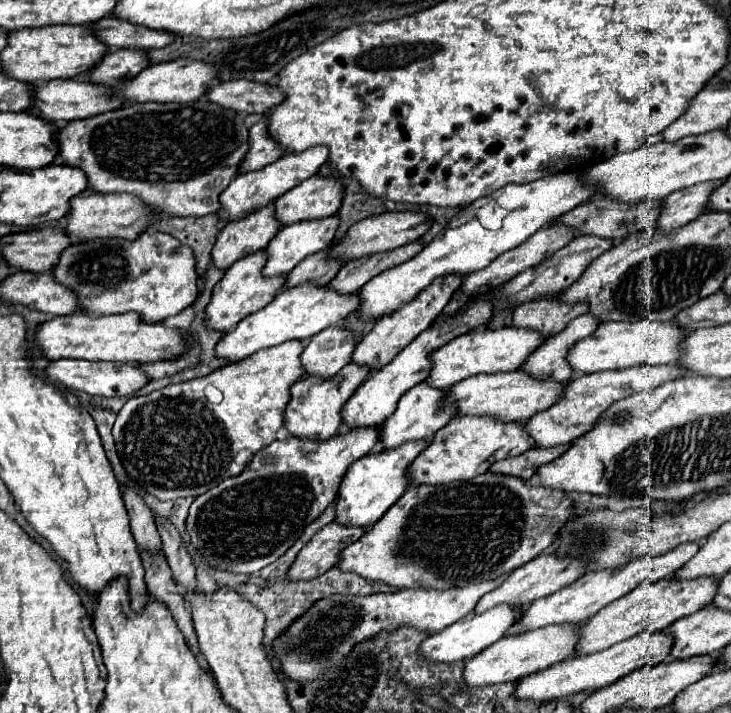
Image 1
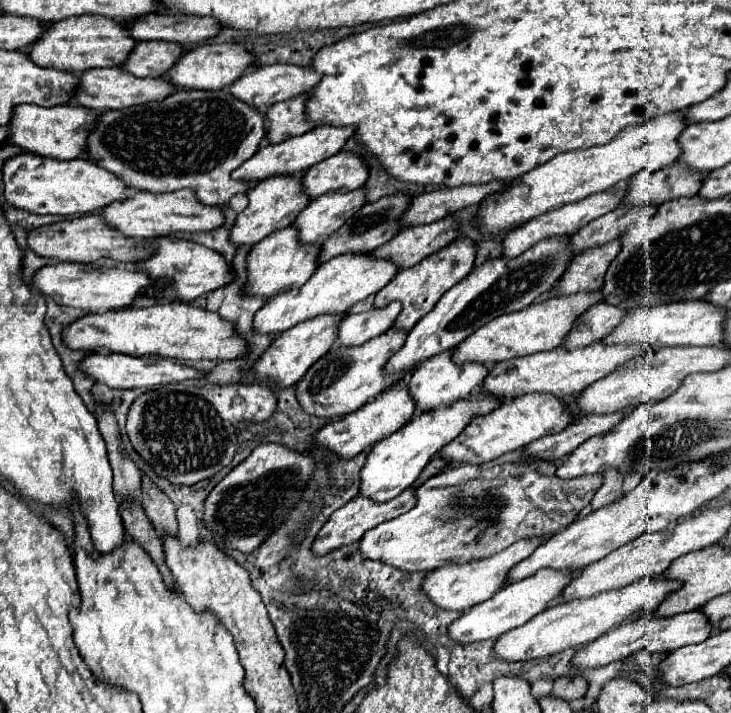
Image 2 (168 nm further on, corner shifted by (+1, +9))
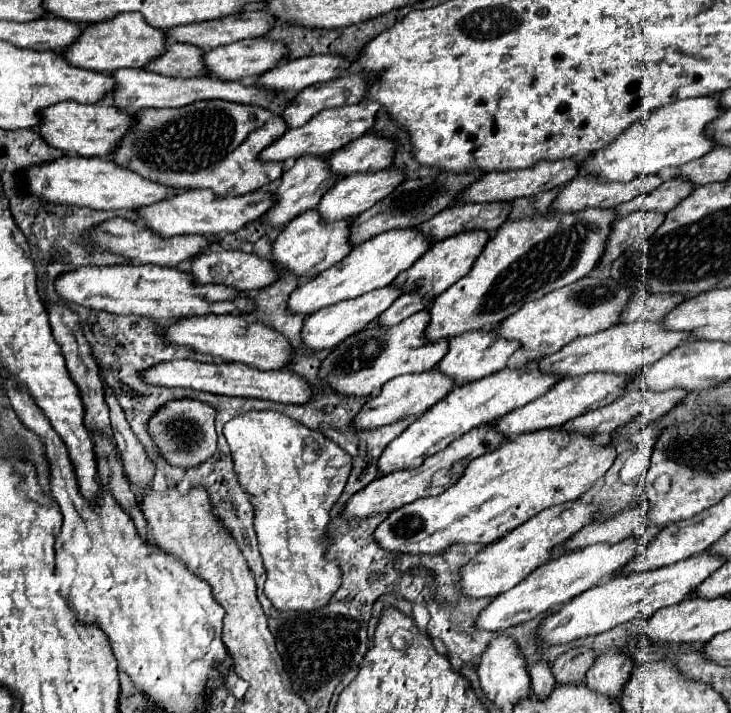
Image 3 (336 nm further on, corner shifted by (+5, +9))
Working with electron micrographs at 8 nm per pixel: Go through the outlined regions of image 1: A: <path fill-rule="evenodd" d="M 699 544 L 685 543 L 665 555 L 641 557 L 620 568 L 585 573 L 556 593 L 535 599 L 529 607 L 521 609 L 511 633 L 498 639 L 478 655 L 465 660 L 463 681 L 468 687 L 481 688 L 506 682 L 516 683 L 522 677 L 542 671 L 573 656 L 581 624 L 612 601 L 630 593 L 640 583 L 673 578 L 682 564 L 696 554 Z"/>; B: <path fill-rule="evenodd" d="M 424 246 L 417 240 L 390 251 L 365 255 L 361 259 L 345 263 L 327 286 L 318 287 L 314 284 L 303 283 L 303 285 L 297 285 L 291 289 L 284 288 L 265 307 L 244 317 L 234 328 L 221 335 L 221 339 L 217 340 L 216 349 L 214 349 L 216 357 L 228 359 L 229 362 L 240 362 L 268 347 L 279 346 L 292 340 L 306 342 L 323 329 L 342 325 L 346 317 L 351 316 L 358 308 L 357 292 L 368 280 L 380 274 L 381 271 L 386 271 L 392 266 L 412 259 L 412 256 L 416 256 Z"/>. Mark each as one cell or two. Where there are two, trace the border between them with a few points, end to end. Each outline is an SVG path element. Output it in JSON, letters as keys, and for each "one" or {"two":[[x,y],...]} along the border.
{"A":{"two":[[579,625],[577,623],[562,623],[526,630],[519,634],[511,633]]},"B":{"two":[[326,287],[336,290],[343,295],[356,294]]}}

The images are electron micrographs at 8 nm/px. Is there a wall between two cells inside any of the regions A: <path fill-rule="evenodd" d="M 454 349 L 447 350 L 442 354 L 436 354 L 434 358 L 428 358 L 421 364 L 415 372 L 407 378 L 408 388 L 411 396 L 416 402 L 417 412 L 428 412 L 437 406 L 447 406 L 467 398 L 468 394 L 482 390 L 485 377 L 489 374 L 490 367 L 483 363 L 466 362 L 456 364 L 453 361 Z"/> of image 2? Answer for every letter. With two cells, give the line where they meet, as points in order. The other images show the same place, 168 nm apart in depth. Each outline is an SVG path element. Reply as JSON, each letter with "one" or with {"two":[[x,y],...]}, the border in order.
{"A":"one"}

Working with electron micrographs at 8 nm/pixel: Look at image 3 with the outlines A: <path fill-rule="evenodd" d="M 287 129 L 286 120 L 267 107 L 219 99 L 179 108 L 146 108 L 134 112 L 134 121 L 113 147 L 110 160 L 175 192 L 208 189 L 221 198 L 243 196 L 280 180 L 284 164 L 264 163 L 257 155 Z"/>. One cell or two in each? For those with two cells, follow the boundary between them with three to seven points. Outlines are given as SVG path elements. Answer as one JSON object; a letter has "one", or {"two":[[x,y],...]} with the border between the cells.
{"A":"one"}

